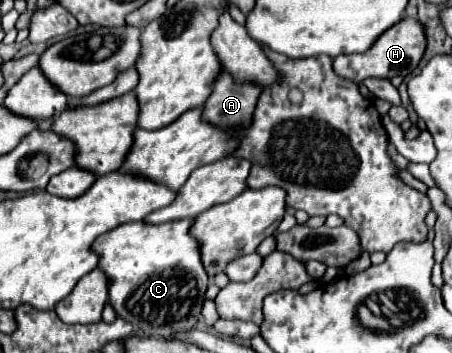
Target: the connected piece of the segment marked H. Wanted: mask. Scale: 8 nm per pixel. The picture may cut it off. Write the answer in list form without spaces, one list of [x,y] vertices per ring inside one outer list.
[[[404,17],[402,21],[392,25],[392,29],[386,29],[384,35],[380,35],[366,53],[340,55],[334,59],[332,67],[334,67],[336,75],[350,79],[354,83],[362,83],[368,77],[384,77],[384,79],[392,79],[394,75],[406,77],[418,67],[424,49],[426,49],[426,37],[424,37],[422,25],[414,19]]]

